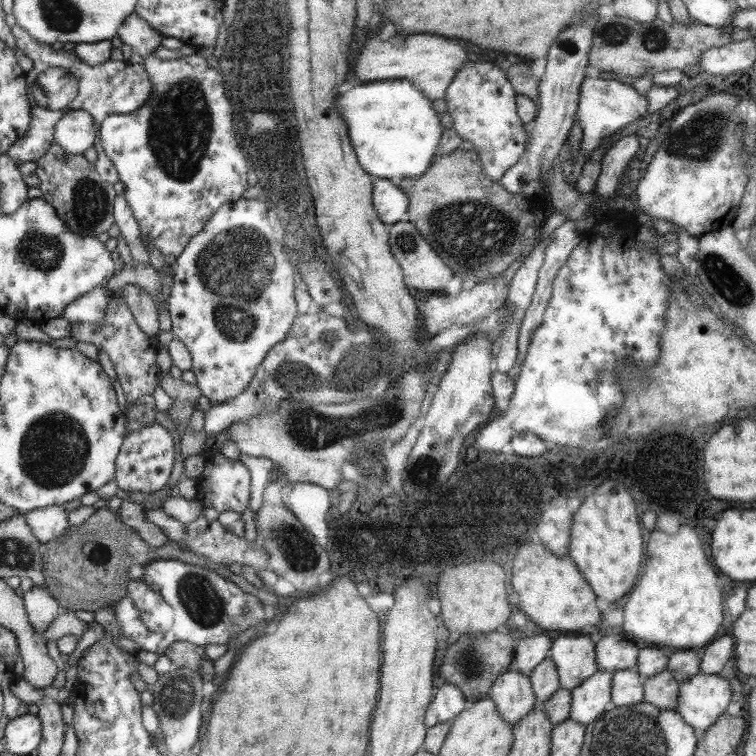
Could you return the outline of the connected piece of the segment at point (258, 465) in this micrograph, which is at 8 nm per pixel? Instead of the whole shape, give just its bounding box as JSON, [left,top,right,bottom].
[239,453,273,513]

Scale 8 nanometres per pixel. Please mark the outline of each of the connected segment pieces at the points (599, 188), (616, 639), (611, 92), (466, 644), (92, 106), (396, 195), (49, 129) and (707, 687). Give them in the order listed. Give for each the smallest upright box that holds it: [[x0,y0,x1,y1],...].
[[595,135,639,198],[595,631,638,672],[574,76,647,156],[439,632,517,703],[22,42,151,134],[371,179,409,225],[6,104,62,165],[674,673,731,733]]

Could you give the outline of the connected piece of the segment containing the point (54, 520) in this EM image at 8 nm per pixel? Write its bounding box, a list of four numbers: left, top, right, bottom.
[25,505,68,548]

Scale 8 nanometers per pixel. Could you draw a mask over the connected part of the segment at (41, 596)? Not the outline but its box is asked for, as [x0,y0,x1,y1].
[21,584,60,634]

